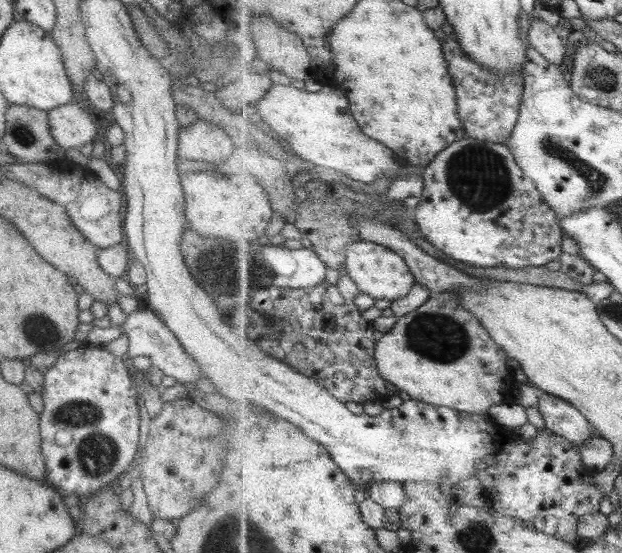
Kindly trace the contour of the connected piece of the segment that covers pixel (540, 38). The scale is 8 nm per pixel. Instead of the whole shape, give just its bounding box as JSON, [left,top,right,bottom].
[529,18,572,66]

